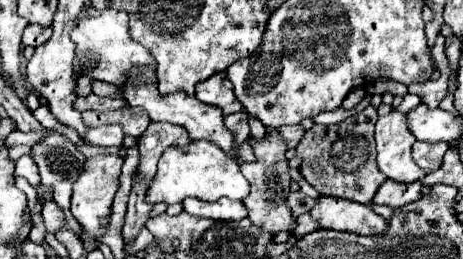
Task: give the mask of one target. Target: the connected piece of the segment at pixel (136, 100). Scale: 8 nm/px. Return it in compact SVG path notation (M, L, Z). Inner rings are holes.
M134 70L134 74L130 74L130 86L122 86L124 100L128 100L130 106L142 108L154 122L170 122L170 124L184 126L190 134L190 140L208 140L226 152L234 150L234 138L232 132L226 130L224 126L222 110L218 110L216 106L202 104L196 100L196 96L188 96L182 92L160 94L156 80L158 80L156 70Z

